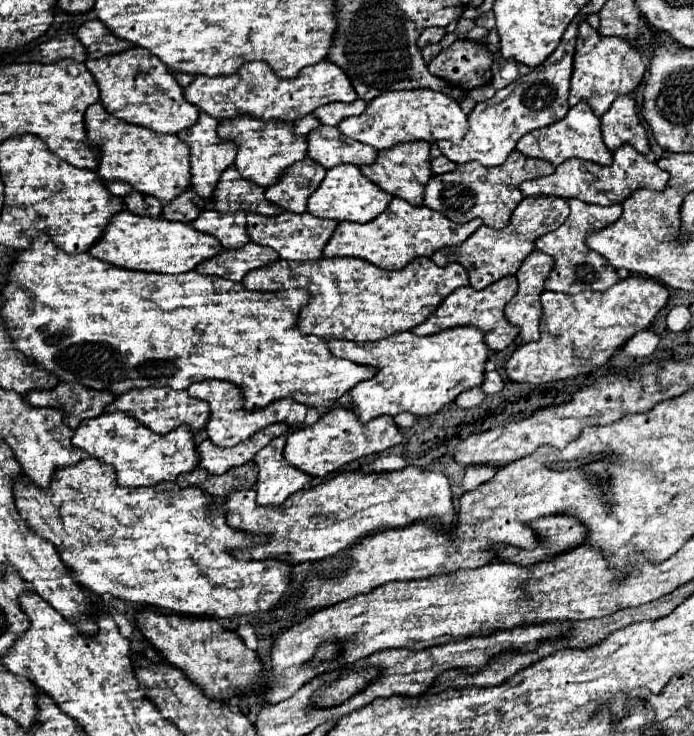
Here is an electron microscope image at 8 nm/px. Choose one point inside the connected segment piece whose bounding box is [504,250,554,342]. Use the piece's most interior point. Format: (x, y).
(524, 310)

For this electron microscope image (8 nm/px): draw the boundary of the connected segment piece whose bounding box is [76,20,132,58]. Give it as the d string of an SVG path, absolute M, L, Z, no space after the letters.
M100 20L84 22L78 28L76 38L86 48L88 58L100 58L104 54L114 54L114 52L120 52L120 50L126 50L128 46L132 46L130 42L116 38Z

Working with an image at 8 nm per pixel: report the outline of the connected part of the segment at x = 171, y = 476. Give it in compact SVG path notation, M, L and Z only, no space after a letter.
M124 412L100 414L88 422L80 422L72 436L72 444L88 452L92 458L112 464L118 476L118 486L128 488L156 486L166 480L174 482L180 474L190 472L198 466L194 434L188 430L188 426L180 426L174 432L160 436Z

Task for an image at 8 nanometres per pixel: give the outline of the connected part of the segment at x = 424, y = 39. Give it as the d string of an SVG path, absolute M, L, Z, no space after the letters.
M426 28L426 30L420 34L420 38L418 38L420 50L424 50L424 48L430 46L430 44L438 44L438 42L444 38L444 34L446 34L444 28Z

